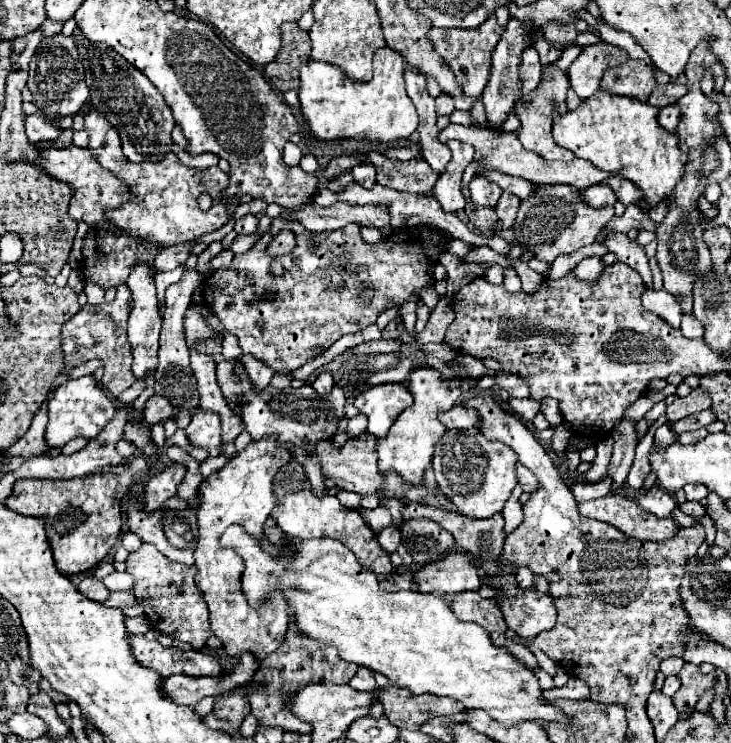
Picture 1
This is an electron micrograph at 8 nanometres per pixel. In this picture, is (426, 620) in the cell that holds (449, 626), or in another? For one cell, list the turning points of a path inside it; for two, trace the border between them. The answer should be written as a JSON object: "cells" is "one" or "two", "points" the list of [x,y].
{"cells":"one","points":[[438,626]]}

